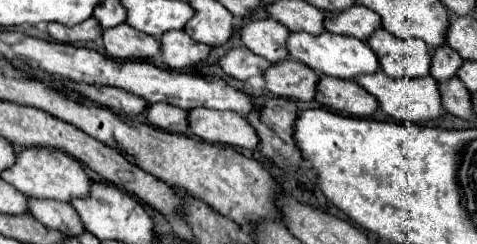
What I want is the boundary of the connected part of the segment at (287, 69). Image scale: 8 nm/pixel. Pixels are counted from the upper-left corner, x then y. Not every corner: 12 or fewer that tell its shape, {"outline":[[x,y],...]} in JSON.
{"outline":[[286,58],[262,74],[280,98],[314,100],[318,74]]}

